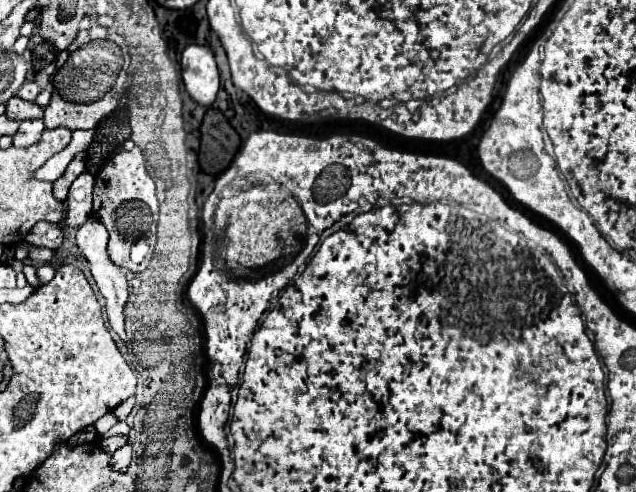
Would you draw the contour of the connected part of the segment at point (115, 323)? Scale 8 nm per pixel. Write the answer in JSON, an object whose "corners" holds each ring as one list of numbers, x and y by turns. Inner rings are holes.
{"corners":[[88,219,86,225,82,225,78,229,78,235,76,235,76,243,80,247,80,251,84,253,84,257,88,259,90,263,90,271,96,279,96,285,100,289,100,293,104,295,106,299,106,313,108,313,108,321,110,321,110,327,112,331,116,331,122,339,122,343,126,343,126,331,124,331,124,305,128,301,128,281,126,281,126,275,122,273,122,269,118,265,114,265,108,257,108,231,106,227,96,221,96,219]]}

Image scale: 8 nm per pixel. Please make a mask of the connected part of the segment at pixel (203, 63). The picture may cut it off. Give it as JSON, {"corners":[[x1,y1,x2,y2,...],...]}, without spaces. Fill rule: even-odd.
{"corners":[[188,45,182,53,182,79,198,105,212,105,220,89,220,71,214,51,206,45]]}

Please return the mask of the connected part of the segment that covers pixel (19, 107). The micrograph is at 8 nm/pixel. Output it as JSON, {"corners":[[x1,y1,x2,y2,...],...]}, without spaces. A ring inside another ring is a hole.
{"corners":[[12,97,6,105,6,115,12,117,12,119,18,119,18,121,24,121,24,119,42,117,44,109,38,107,36,103,28,103,28,101,22,101,18,97]]}

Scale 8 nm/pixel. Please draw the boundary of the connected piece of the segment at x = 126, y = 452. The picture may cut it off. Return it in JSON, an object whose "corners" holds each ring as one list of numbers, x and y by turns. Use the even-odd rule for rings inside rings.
{"corners":[[130,445,120,447,120,449,112,455,112,469,116,469,116,471,124,471,124,469,130,465,132,455,134,455,134,451,132,451]]}

